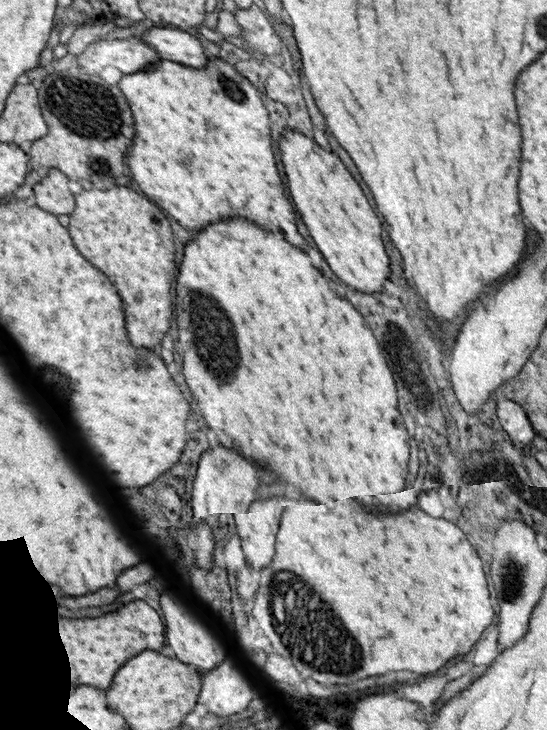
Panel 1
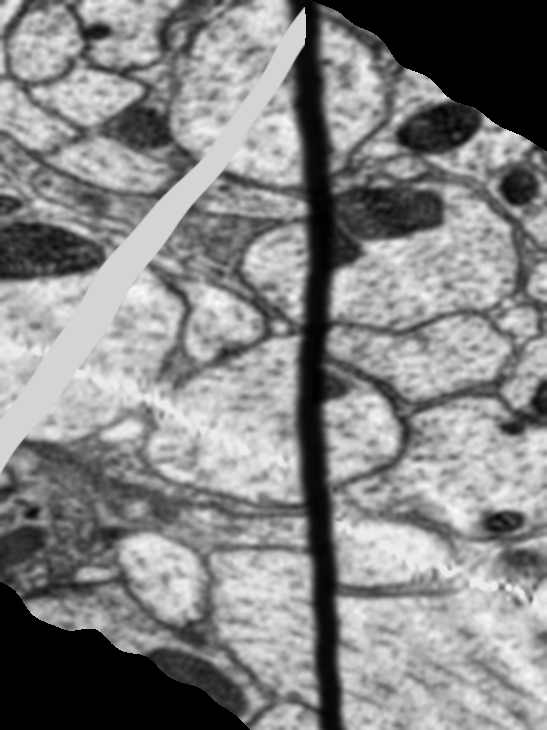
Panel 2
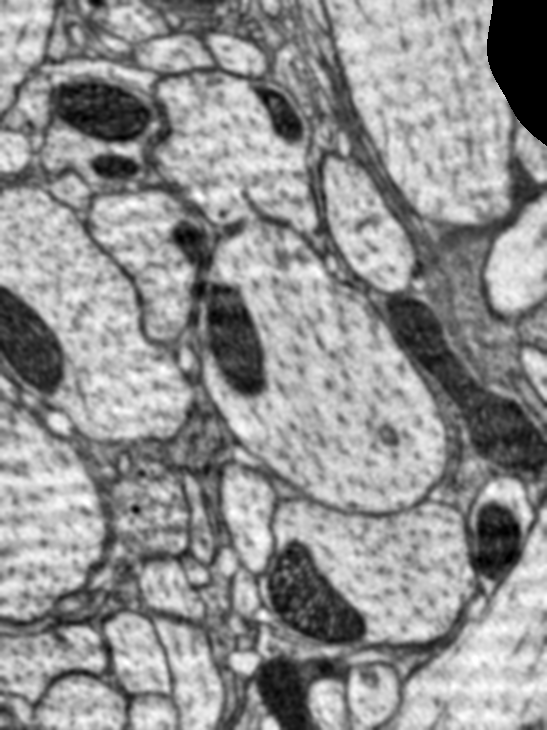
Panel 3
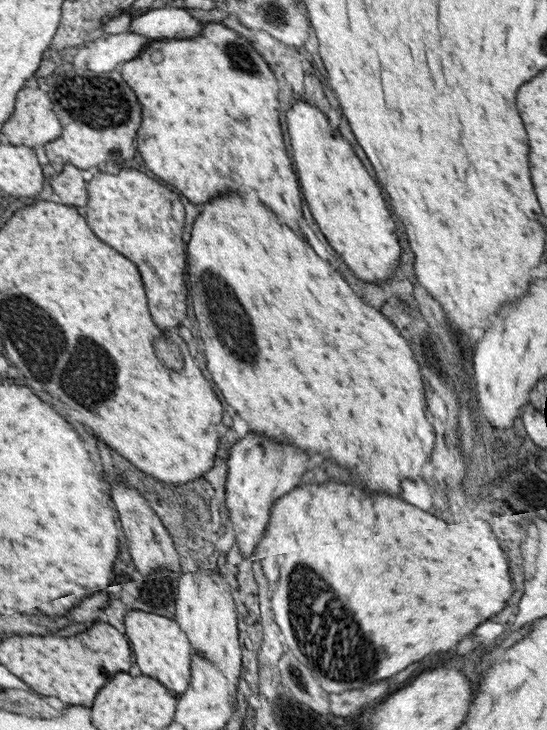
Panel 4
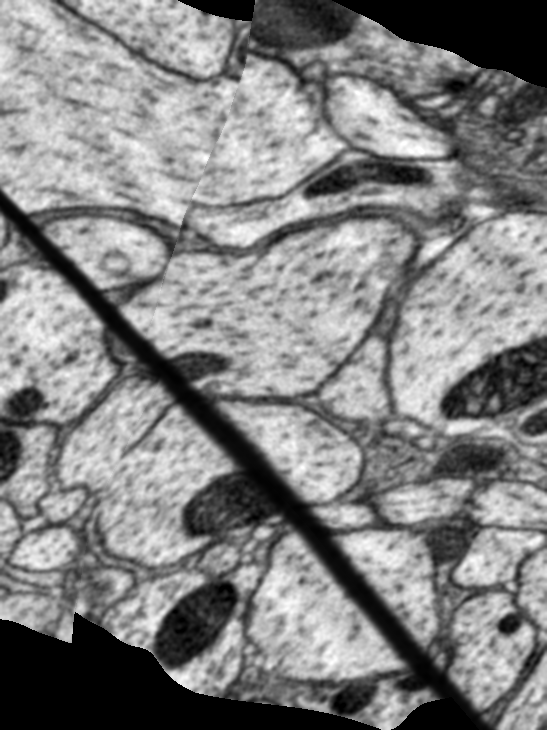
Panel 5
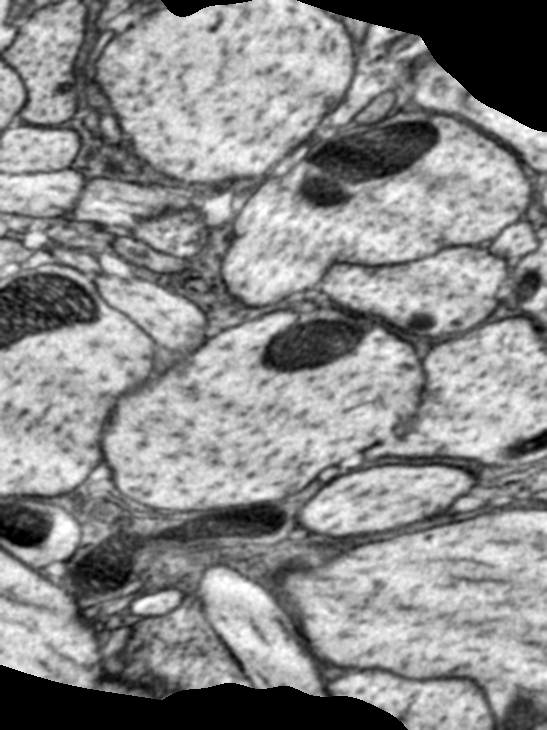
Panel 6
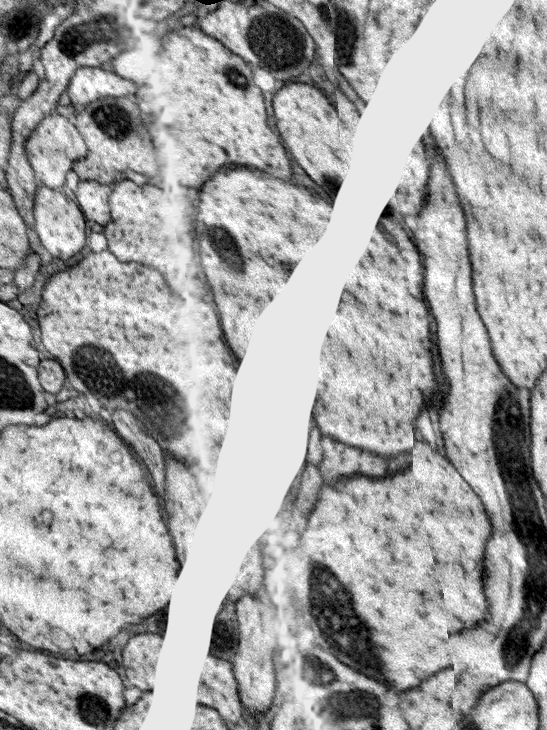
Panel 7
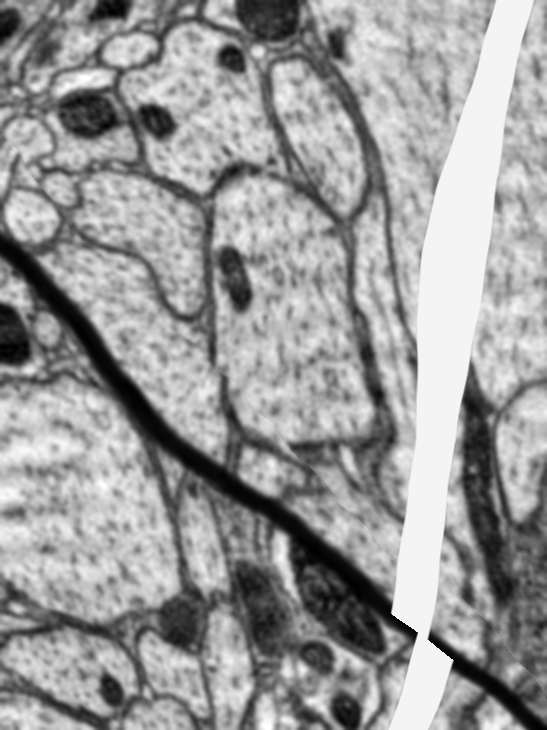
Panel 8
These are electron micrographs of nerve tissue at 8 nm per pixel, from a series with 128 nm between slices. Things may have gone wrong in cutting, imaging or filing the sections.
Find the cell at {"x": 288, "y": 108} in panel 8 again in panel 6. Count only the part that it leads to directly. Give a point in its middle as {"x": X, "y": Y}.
{"x": 392, "y": 496}

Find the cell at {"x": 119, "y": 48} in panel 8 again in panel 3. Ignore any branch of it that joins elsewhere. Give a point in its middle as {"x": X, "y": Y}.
{"x": 239, "y": 55}

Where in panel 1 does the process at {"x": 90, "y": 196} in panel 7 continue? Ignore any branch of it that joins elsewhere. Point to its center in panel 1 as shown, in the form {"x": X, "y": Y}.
{"x": 52, "y": 193}

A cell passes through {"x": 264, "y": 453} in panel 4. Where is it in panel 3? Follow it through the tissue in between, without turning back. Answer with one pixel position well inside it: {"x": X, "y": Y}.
{"x": 246, "y": 490}

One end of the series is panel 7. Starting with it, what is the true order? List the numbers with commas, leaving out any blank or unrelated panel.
7, 8, 5, 2, 4, 1, 6, 3

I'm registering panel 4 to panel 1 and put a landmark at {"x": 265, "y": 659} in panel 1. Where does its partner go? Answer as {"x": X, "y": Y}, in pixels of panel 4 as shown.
{"x": 278, "y": 658}

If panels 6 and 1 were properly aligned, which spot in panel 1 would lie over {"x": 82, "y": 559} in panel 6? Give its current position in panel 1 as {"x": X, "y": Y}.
{"x": 519, "y": 498}

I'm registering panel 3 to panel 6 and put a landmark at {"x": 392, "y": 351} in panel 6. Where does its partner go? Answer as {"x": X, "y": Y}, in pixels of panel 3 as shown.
{"x": 230, "y": 247}

